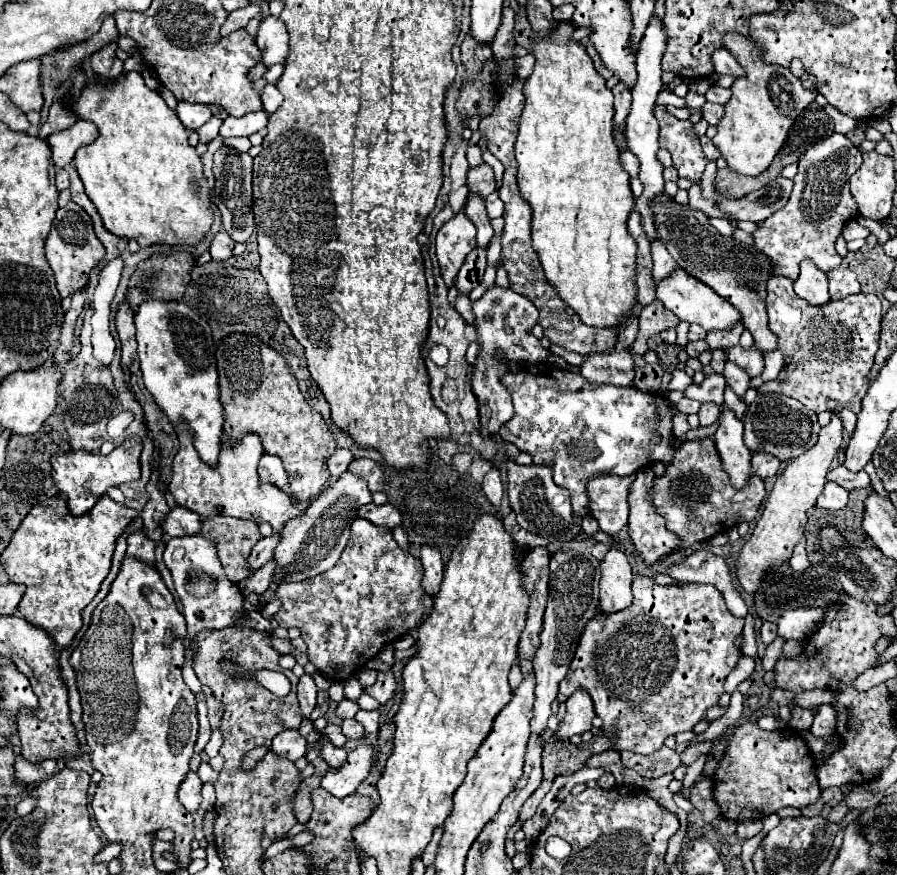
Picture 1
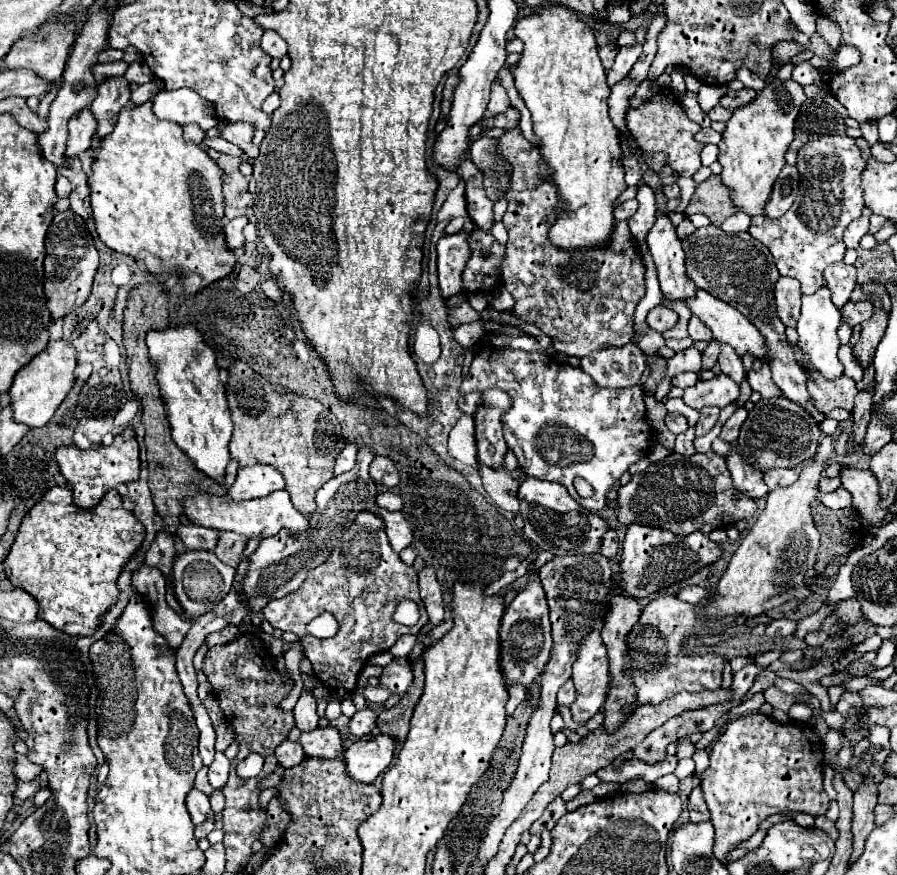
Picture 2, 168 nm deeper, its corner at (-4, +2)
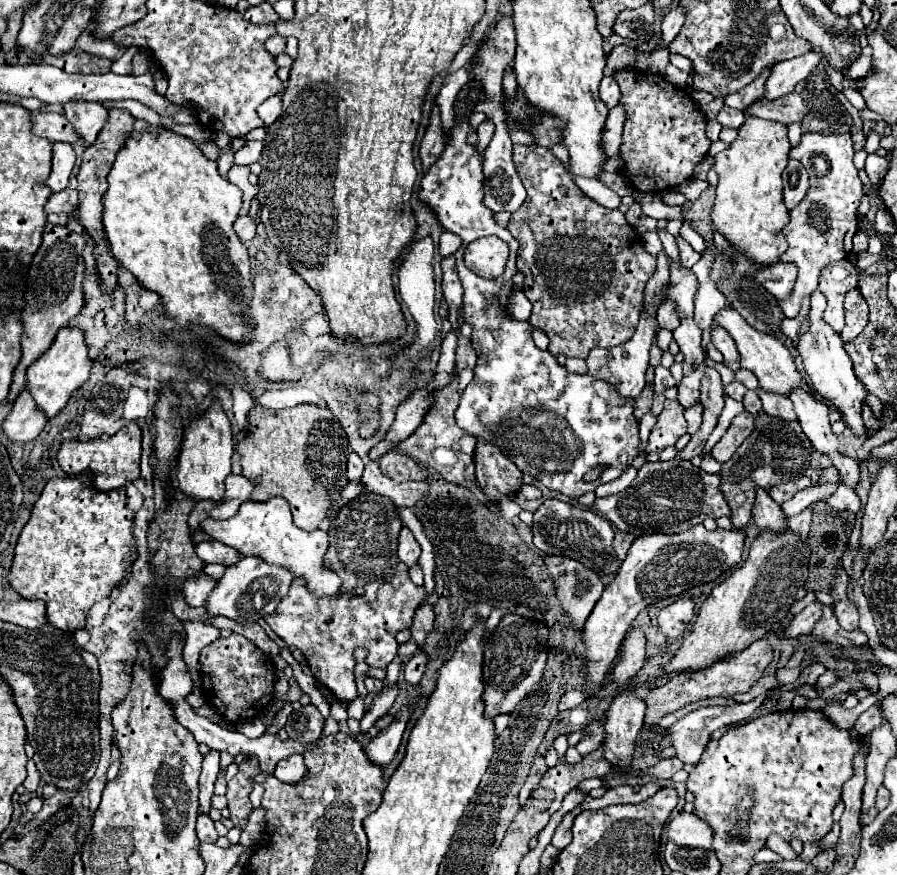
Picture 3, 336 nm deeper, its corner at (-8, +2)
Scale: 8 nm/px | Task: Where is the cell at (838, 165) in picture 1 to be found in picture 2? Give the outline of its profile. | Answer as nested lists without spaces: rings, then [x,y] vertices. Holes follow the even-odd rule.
[[[835,134],[807,142],[797,154],[797,168],[801,182],[799,196],[793,206],[775,220],[767,216],[751,218],[749,234],[769,248],[781,276],[799,280],[801,294],[815,294],[825,284],[823,270],[829,264],[843,260],[843,230],[859,218],[865,208],[861,188],[861,172],[865,162],[853,138]]]

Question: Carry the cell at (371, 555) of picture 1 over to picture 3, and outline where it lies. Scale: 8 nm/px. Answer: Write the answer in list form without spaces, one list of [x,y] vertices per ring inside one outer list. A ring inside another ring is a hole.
[[[363,494],[355,498],[355,502],[341,508],[335,524],[329,528],[329,550],[325,554],[325,566],[341,578],[341,604],[329,604],[329,596],[319,598],[305,586],[305,582],[295,580],[275,612],[265,616],[265,622],[287,646],[295,646],[303,652],[315,680],[327,686],[343,702],[351,702],[357,696],[353,650],[363,646],[369,650],[365,658],[369,666],[387,666],[397,654],[395,634],[403,628],[411,628],[415,610],[425,600],[425,586],[413,584],[409,568],[397,558],[397,536],[401,526],[399,516],[395,516],[395,504],[389,498],[379,494]],[[359,586],[365,588],[365,594],[361,596],[353,594]]]

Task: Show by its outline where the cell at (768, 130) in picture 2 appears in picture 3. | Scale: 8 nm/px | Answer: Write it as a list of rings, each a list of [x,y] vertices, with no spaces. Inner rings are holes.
[[[747,116],[739,128],[739,136],[727,146],[727,150],[715,156],[713,168],[719,174],[719,184],[713,224],[729,242],[763,266],[777,262],[787,250],[781,230],[789,222],[789,212],[783,204],[781,174],[789,162],[789,150],[791,144],[787,138],[787,124]]]

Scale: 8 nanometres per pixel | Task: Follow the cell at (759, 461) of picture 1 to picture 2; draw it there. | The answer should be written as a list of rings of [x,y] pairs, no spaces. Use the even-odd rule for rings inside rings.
[[[773,468],[773,470],[767,470],[767,472],[765,472],[765,484],[769,486],[769,490],[791,486],[797,478],[799,478],[799,470]]]

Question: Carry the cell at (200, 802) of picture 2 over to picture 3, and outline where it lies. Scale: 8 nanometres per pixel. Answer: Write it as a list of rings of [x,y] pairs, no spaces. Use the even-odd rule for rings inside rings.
[[[199,814],[197,816],[197,836],[201,842],[215,842],[217,840],[217,832],[213,828],[213,820],[209,818],[209,814]]]

